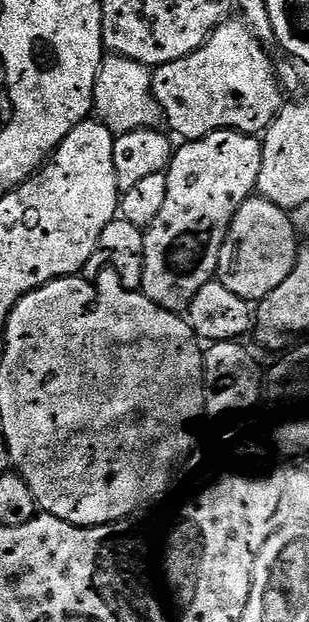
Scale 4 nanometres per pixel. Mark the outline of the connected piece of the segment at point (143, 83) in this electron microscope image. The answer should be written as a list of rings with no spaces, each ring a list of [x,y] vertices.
[[[107,55],[96,78],[93,111],[97,119],[115,134],[157,125],[157,120],[161,121],[163,114],[152,91],[151,69],[127,56]]]

